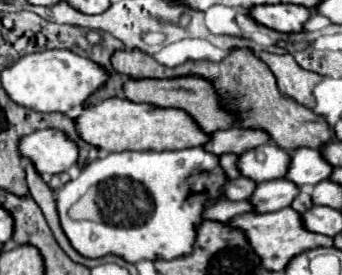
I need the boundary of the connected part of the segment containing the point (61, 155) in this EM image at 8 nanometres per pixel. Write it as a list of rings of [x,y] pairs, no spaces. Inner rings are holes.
[[[56,129],[24,135],[18,143],[22,157],[30,159],[40,175],[56,175],[68,171],[78,159],[78,147]]]

